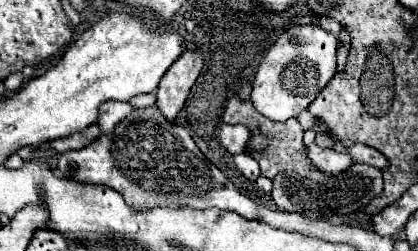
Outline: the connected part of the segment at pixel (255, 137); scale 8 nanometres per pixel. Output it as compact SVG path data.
M248 76L244 78L244 82L236 88L234 96L228 100L228 106L224 110L224 116L222 116L222 122L224 124L242 124L250 130L250 140L246 144L246 154L250 154L258 164L260 164L260 174L266 176L266 178L274 178L278 172L282 170L292 170L292 172L298 172L300 176L304 178L310 178L318 184L326 184L328 182L328 174L320 172L308 158L308 150L306 150L306 144L302 142L302 136L304 136L304 130L300 126L300 122L296 118L290 118L286 122L274 122L274 120L268 120L266 116L262 116L260 112L256 112L256 108L252 106L250 100L242 100L238 96L238 90L244 86L244 84L252 84L254 82L254 76Z

